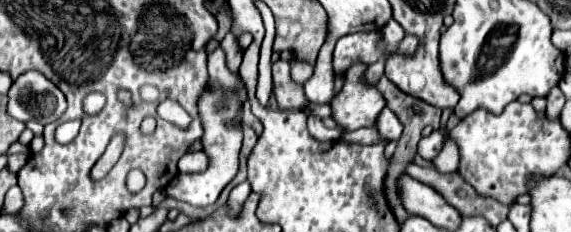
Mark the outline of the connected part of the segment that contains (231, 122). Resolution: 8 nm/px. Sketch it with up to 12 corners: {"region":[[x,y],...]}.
{"region":[[209,53],[199,97],[209,167],[179,173],[167,195],[205,207],[235,177],[245,81]]}

